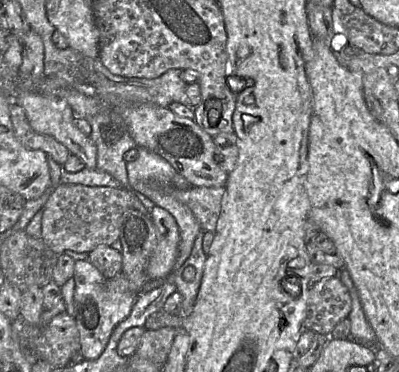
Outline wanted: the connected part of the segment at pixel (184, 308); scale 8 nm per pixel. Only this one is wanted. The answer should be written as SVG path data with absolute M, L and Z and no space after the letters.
M201 229L197 235L191 254L178 270L172 270L172 274L167 277L176 284L177 291L183 296L181 303L181 314L187 316L191 313L196 301L196 297L201 285L204 272L204 265L207 254L203 250L204 230Z

